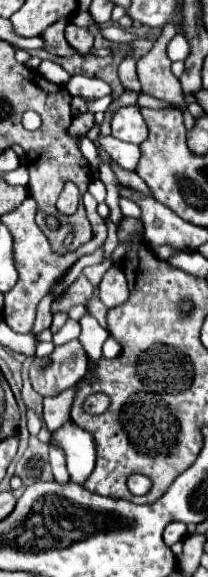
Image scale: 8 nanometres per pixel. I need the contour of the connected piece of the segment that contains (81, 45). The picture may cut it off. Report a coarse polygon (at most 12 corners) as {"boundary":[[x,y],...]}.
{"boundary":[[67,25],[65,37],[77,53],[87,55],[93,35],[87,29]]}

